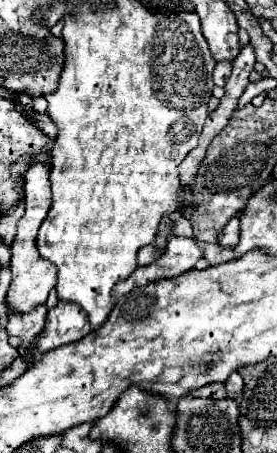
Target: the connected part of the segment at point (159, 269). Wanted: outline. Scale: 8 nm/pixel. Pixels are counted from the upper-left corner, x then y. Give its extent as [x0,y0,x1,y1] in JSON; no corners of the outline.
[115,237,203,299]

